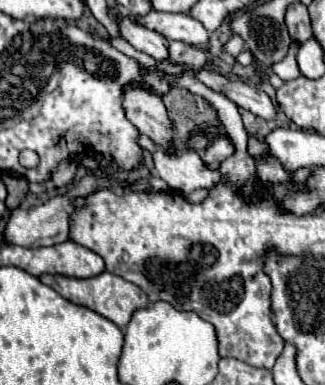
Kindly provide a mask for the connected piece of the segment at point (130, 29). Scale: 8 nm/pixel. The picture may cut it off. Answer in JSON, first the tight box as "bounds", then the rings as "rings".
{"bounds":[118,16,170,60],"rings":[[[128,16],[118,20],[118,26],[120,26],[124,40],[128,40],[136,50],[150,54],[156,60],[168,60],[168,56],[170,56],[168,40],[162,34],[132,22]]]}

